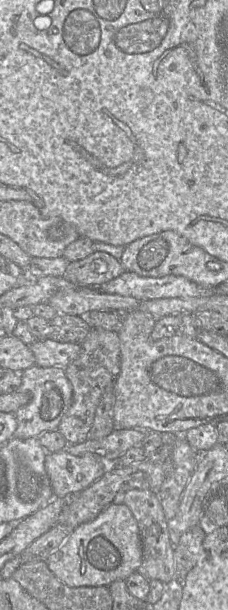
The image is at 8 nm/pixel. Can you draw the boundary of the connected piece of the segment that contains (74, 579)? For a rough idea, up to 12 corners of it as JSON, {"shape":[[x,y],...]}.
{"shape":[[124,503],[75,528],[46,562],[69,587],[109,587],[142,563]]}

